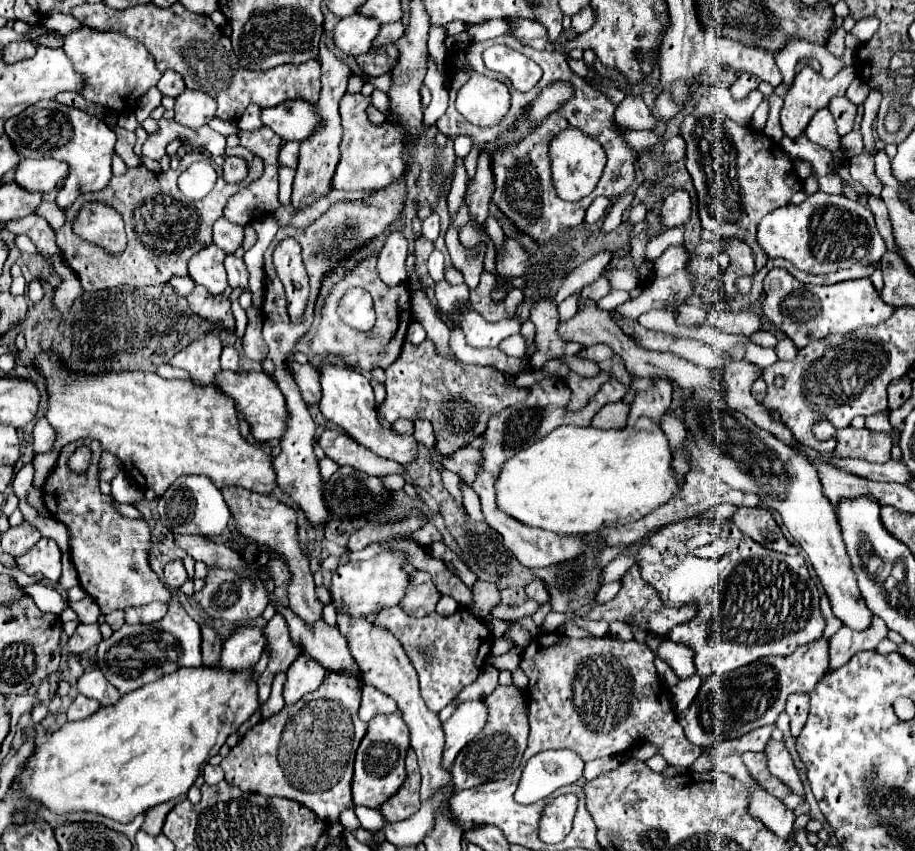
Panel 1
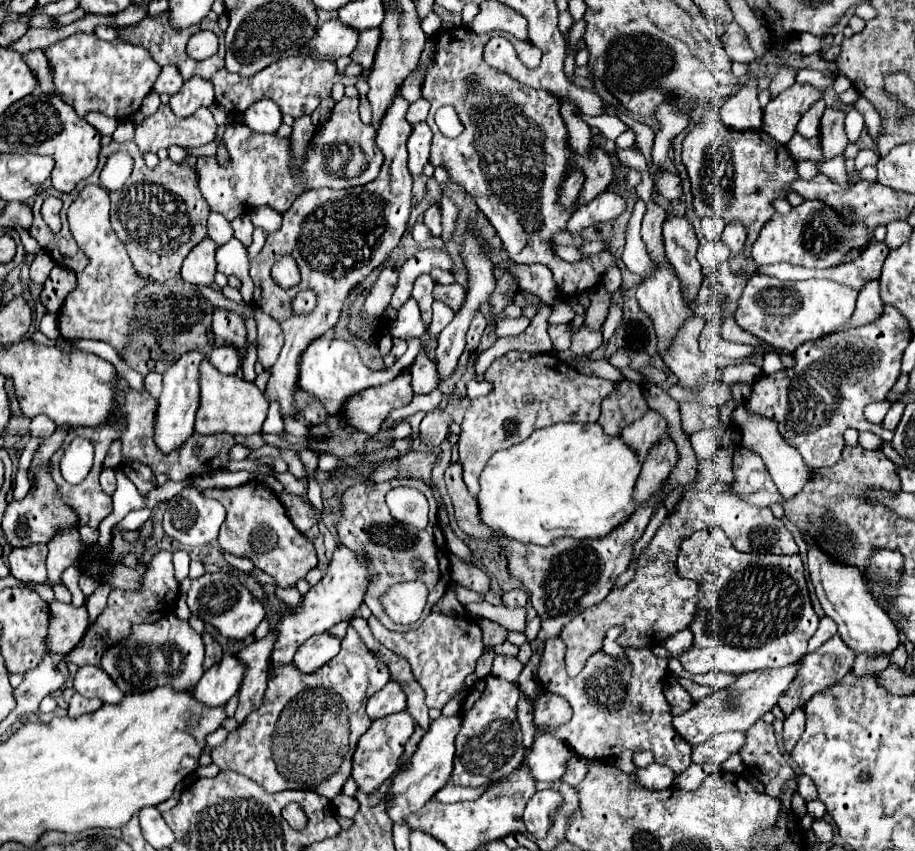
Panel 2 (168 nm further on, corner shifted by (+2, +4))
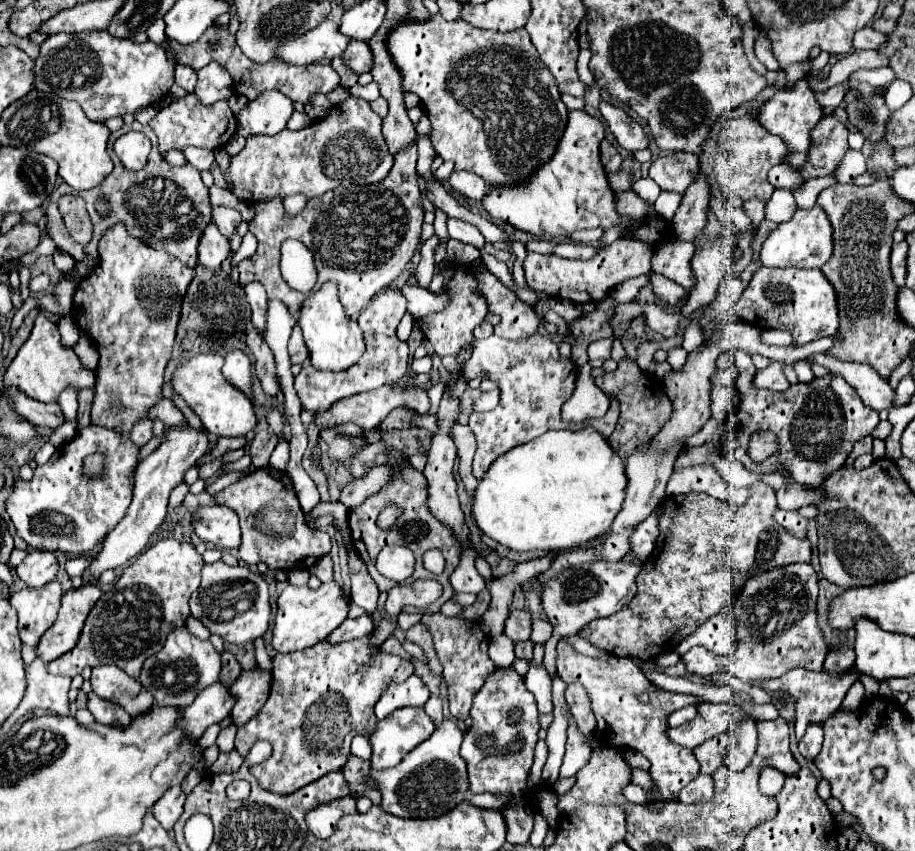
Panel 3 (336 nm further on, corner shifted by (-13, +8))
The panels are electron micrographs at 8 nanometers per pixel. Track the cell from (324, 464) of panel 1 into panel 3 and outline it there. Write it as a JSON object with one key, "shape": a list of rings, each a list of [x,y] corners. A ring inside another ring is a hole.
{"shape":[[[258,430],[254,440],[250,442],[252,466],[254,468],[264,468],[268,464],[274,448],[276,448],[276,436],[272,436],[272,432],[268,432],[268,430]]]}

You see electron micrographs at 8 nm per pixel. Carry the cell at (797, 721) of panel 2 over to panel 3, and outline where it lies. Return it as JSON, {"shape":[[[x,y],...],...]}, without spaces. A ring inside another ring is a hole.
{"shape":[[[814,726],[808,728],[808,732],[804,734],[804,740],[798,744],[798,750],[800,754],[806,758],[806,760],[814,760],[818,756],[818,752],[822,750],[822,740],[824,740],[824,732],[822,732],[822,726]]]}

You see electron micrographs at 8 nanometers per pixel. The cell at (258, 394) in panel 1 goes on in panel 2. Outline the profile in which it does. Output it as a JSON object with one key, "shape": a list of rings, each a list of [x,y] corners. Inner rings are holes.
{"shape":[[[205,360],[201,364],[199,386],[201,386],[201,406],[197,410],[197,420],[195,420],[195,430],[199,434],[229,432],[233,436],[239,436],[239,434],[249,436],[249,434],[261,432],[263,422],[267,418],[269,402],[265,400],[263,392],[257,388],[255,382],[247,382],[237,374],[225,376],[209,360]]]}

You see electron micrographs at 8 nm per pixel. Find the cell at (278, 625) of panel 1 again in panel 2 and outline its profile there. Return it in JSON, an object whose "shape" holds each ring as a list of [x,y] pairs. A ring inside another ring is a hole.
{"shape":[[[269,632],[265,638],[255,640],[253,644],[245,646],[237,656],[247,662],[247,672],[241,684],[239,706],[235,712],[235,720],[241,724],[251,712],[255,712],[265,696],[267,688],[267,670],[271,664],[271,652],[277,642],[277,632]]]}

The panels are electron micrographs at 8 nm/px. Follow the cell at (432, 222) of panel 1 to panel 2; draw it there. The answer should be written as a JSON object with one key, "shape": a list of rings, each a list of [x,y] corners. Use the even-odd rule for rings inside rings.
{"shape":[[[429,206],[425,210],[423,224],[429,228],[429,232],[431,232],[433,238],[439,238],[441,236],[441,210],[437,206]]]}

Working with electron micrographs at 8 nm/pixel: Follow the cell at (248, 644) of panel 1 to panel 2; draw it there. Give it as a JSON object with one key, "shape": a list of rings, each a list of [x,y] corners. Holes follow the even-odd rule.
{"shape":[[[223,654],[221,662],[209,668],[193,688],[193,696],[209,706],[227,704],[229,698],[239,690],[245,676],[245,664],[235,654]]]}

